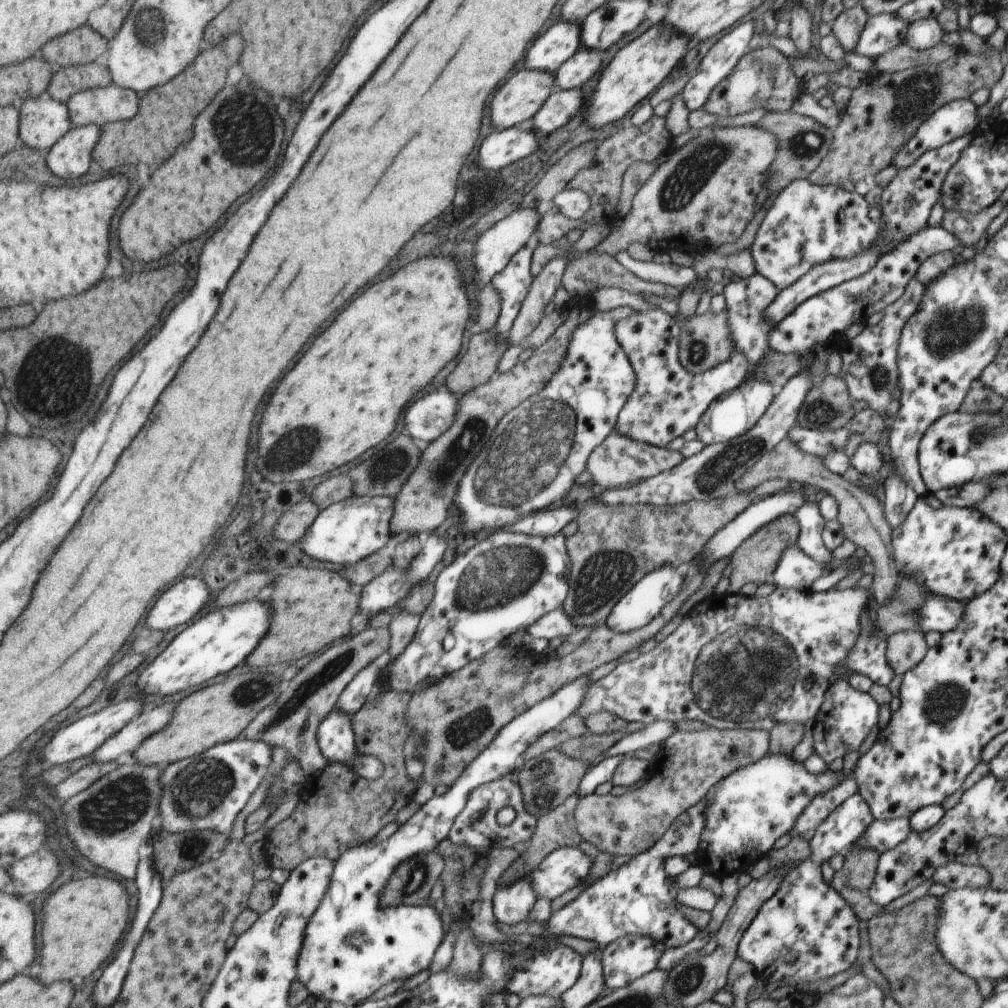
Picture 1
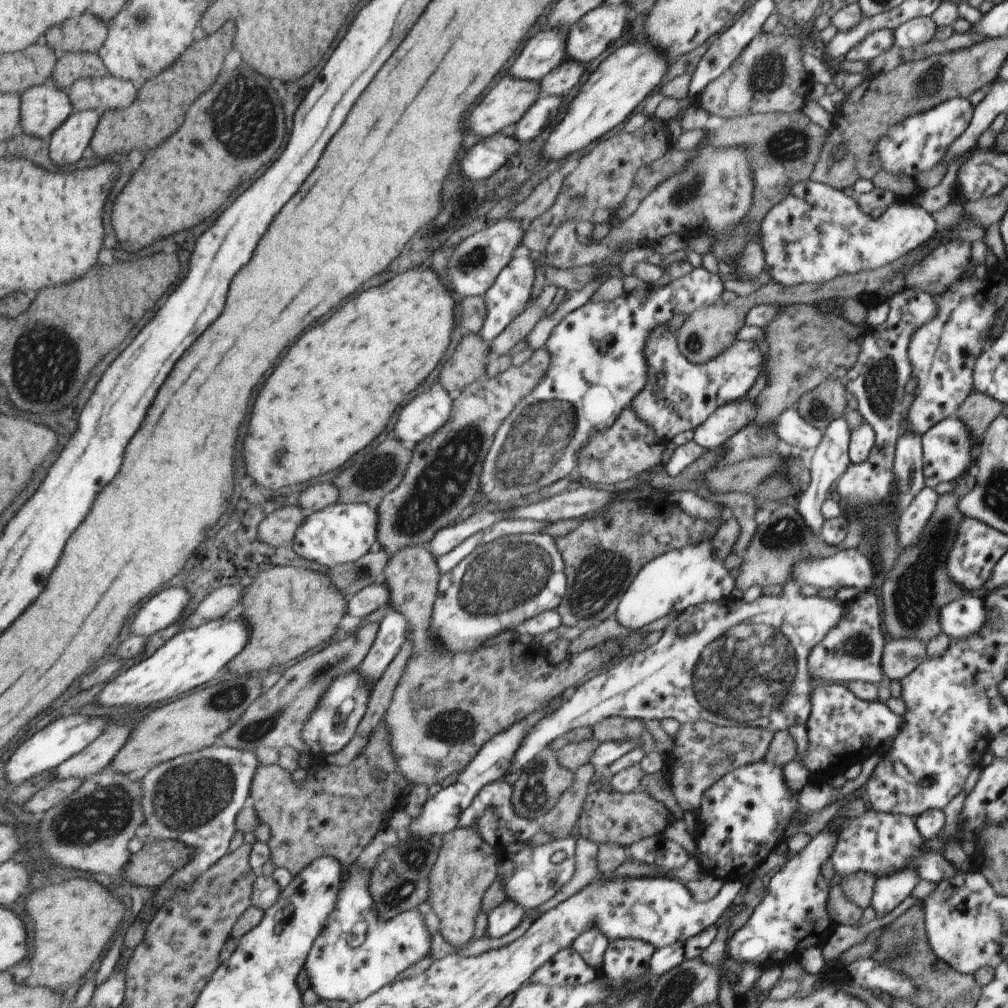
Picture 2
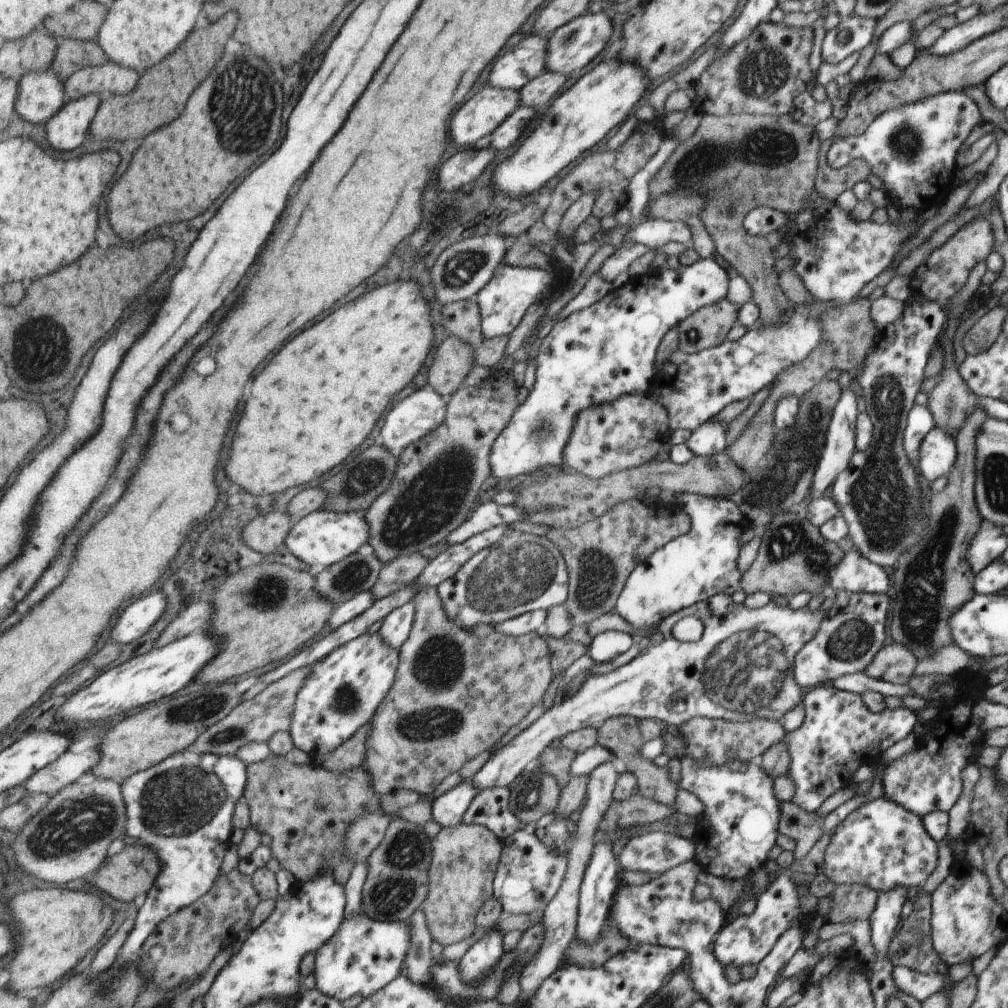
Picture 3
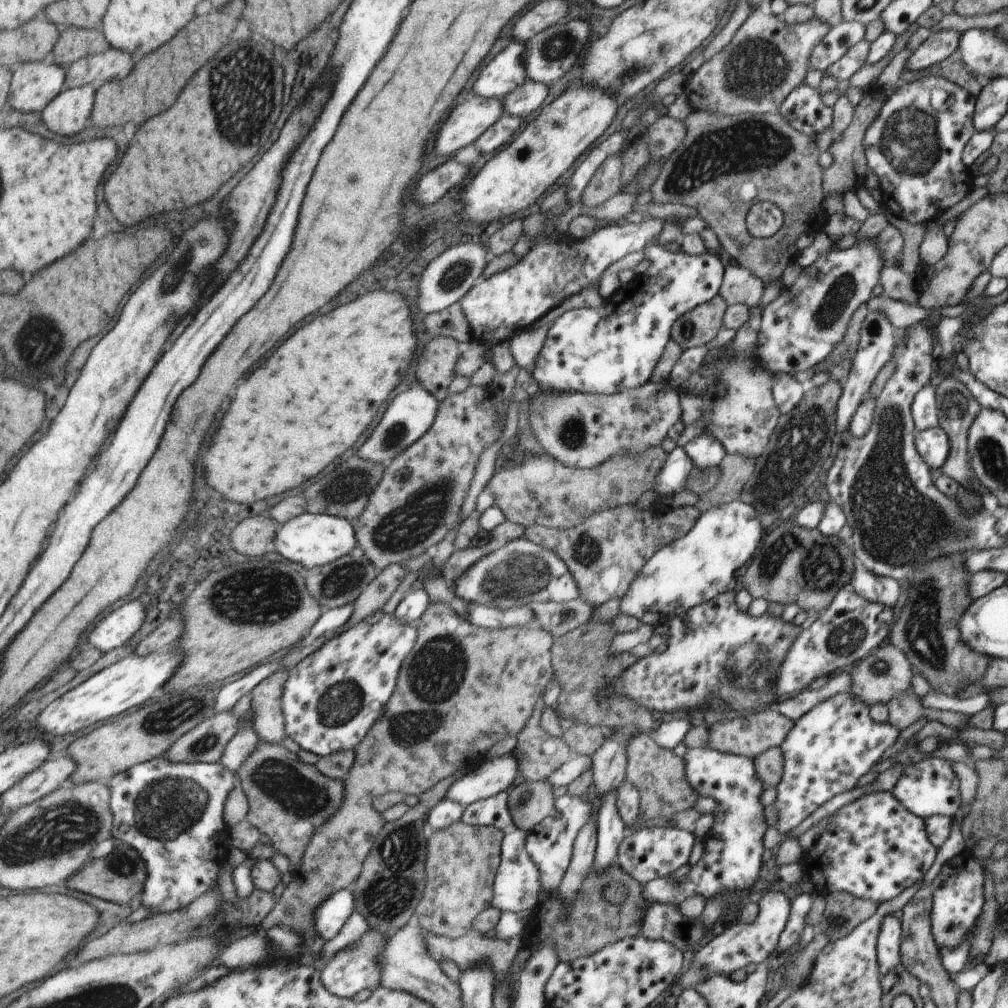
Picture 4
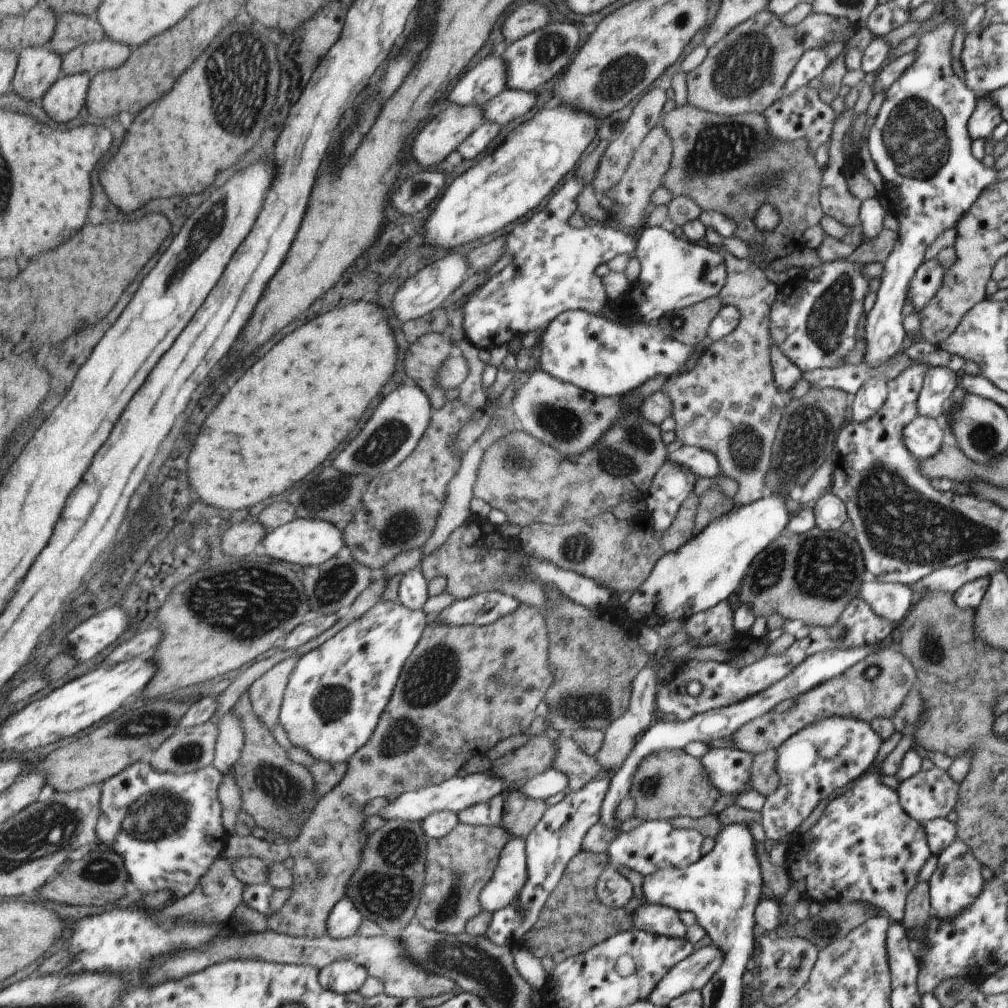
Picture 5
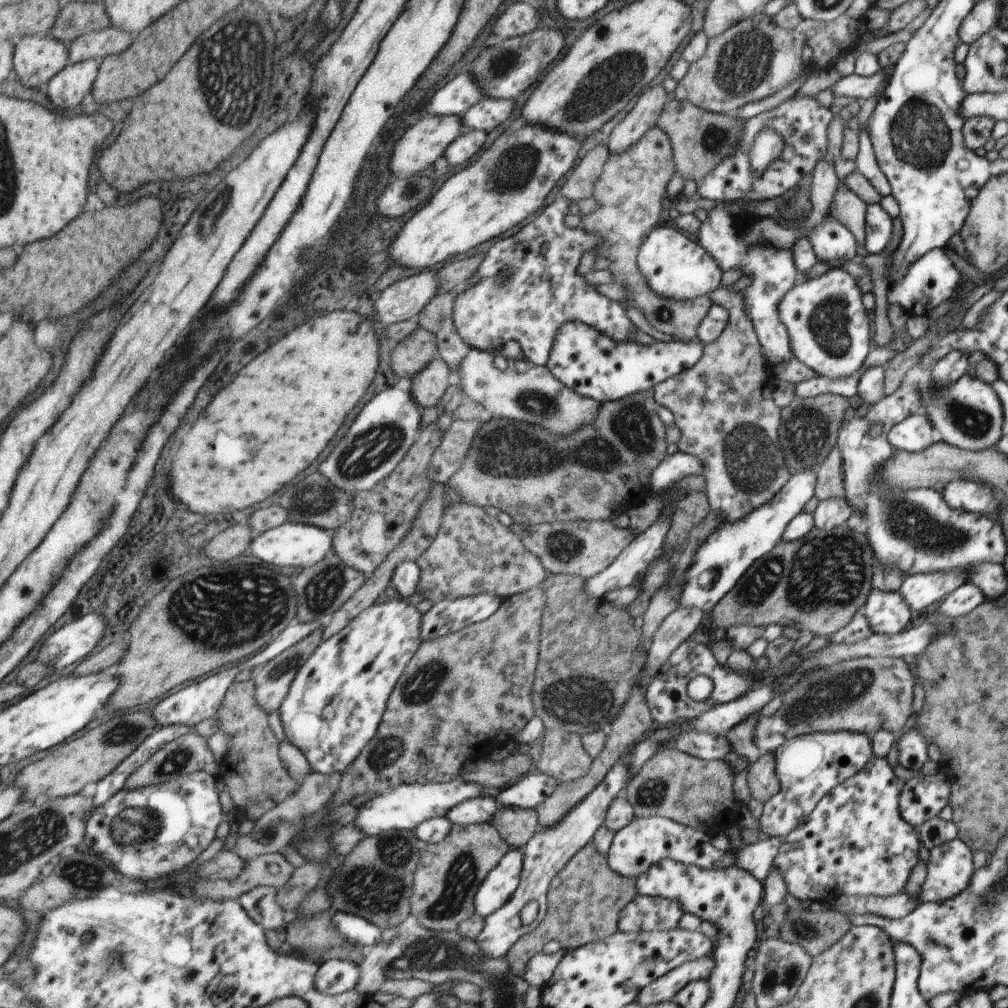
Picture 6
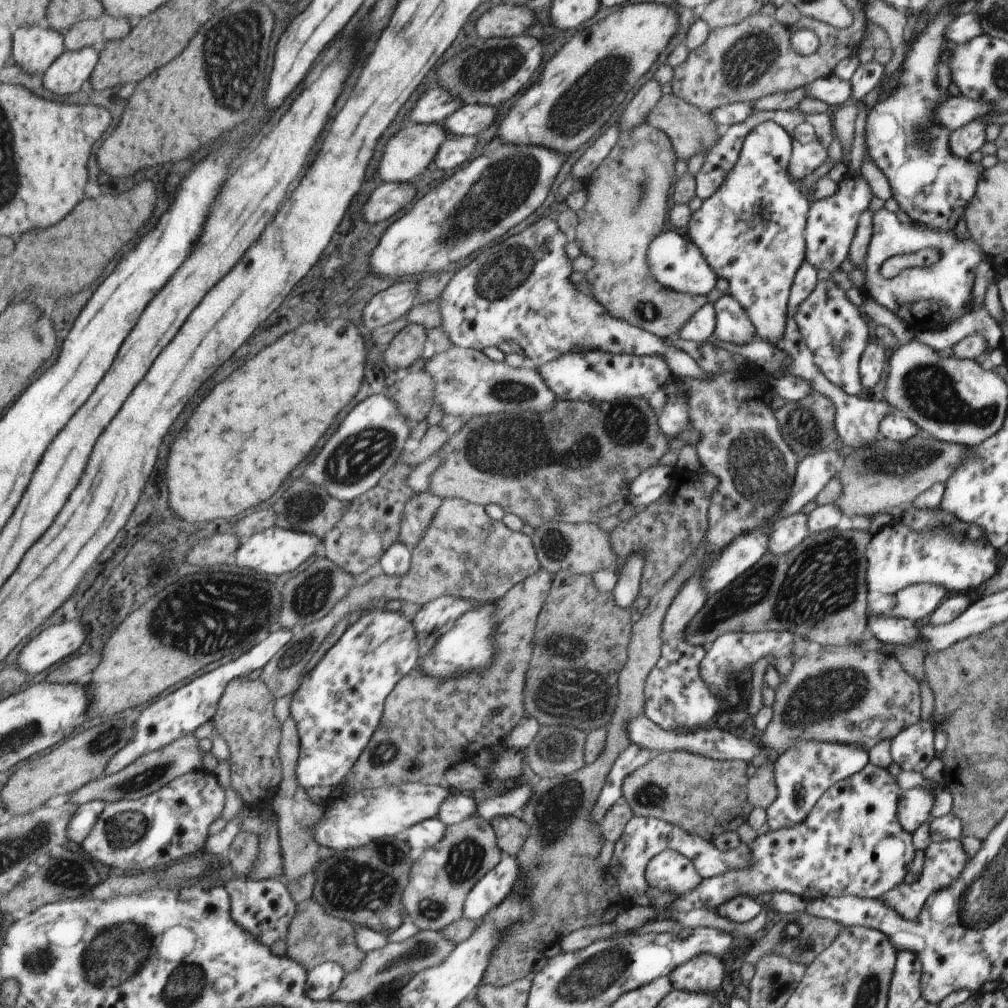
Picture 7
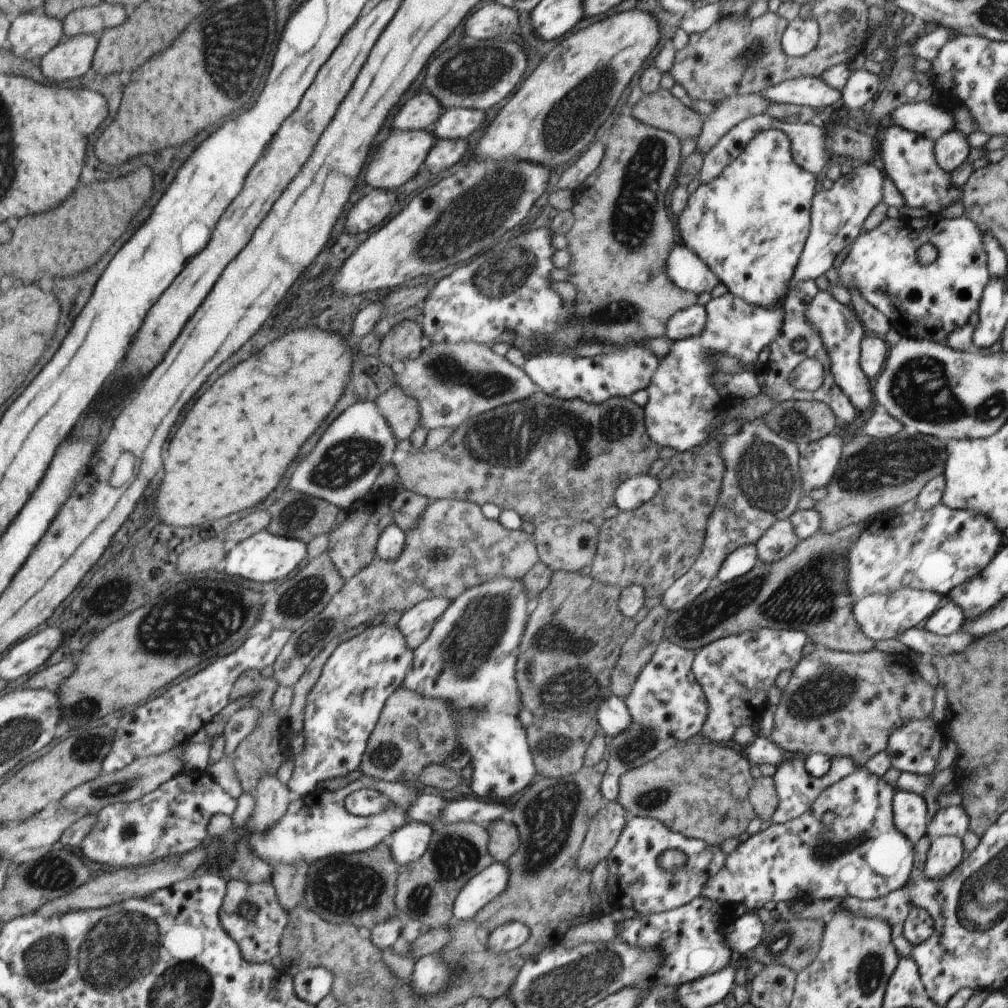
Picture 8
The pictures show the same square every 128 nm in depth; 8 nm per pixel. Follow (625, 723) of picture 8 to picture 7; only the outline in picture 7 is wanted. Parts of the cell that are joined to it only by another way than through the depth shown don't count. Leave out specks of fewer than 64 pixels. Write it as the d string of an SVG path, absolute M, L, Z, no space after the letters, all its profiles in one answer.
M646 716L636 717L629 722L628 732L631 742L655 753L668 751L688 751L694 755L710 757L716 760L740 759L750 762L759 754L759 746L752 740L735 736L733 730L720 725L715 728L700 727L693 731L664 730Z

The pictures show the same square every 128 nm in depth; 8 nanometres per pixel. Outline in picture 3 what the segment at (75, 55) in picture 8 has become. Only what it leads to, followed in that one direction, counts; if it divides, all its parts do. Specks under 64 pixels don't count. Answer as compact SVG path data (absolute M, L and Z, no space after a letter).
M95 93L80 100L70 100L47 125L54 149L62 152L80 148L90 135L103 102Z

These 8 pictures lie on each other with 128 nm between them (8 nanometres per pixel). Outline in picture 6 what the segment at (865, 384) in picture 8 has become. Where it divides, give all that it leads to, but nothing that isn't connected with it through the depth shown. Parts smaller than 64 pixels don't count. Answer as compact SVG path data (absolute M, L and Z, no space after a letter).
M831 267L817 278L796 281L779 307L780 320L789 332L795 358L815 370L818 376L832 380L852 376L872 350L870 320L862 299L856 280L840 267Z

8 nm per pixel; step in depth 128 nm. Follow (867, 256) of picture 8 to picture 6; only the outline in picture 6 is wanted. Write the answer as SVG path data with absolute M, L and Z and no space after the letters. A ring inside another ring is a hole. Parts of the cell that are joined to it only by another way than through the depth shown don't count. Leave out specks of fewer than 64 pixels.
M880 203L867 205L865 247L868 254L878 254L890 242L892 217L882 209ZM935 248L907 268L907 273L902 280L890 285L887 300L889 304L900 304L908 316L928 314L936 304L942 304L952 296L958 282L960 282L960 272L952 266L943 249Z

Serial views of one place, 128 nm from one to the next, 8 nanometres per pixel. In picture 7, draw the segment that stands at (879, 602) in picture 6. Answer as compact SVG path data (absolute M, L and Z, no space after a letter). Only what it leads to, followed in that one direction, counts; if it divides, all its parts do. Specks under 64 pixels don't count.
M883 614L870 615L871 636L875 636L882 643L893 645L917 646L918 629L914 622L900 617L891 617Z

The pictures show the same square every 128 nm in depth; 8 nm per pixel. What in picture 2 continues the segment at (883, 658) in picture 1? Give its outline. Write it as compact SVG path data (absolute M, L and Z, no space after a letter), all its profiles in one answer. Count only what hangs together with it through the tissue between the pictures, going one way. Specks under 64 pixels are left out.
M872 589L861 591L854 599L843 602L847 615L831 632L828 632L823 643L816 644L811 653L807 668L811 672L812 680L822 683L850 684L856 681L873 683L886 680L883 674L882 661L884 636L880 628L880 604L878 598L872 594Z

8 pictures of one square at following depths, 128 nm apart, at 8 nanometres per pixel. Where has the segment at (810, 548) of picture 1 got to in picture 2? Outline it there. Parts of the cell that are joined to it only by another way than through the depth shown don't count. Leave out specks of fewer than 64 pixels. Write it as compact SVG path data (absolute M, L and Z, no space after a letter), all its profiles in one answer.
M840 416L837 420L832 420L832 423L827 427L820 442L816 448L814 456L812 456L812 466L810 469L810 486L803 492L798 502L798 512L800 516L807 522L808 528L812 528L812 532L820 536L824 518L821 514L822 504L831 496L830 487L837 483L838 478L846 472L846 468L851 464L849 458L849 444L851 440L851 431L846 422L846 418Z

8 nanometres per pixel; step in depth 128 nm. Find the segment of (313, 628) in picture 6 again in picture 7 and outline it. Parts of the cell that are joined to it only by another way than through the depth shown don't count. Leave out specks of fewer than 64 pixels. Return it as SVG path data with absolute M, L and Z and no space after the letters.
M286 628L271 633L248 654L241 656L239 659L232 660L226 665L212 670L204 674L204 676L200 676L199 679L178 688L178 690L164 696L164 698L154 701L142 712L142 715L136 721L137 731L134 740L115 756L115 759L112 760L110 766L107 768L107 775L118 774L144 755L159 751L179 738L188 736L189 734L194 735L194 732L200 726L204 726L206 722L214 720L214 716L216 716L216 712L220 708L220 700L222 700L222 696L224 696L228 685L240 677L246 677L250 672L256 672L258 668L266 667L294 638L295 631Z

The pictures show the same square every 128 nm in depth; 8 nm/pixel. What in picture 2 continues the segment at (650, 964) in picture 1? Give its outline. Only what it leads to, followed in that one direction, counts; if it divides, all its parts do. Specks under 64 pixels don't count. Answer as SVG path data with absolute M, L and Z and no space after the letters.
M617 939L609 942L606 956L603 960L603 967L599 972L593 971L592 966L587 964L582 954L578 949L574 949L572 946L564 948L560 951L549 963L545 963L535 975L531 977L529 982L535 984L544 984L550 986L573 986L573 984L580 985L581 983L596 980L599 973L603 977L611 977L615 982L628 982L628 980L641 981L640 976L646 974L648 970L648 964L655 949L652 944L640 940L632 939Z

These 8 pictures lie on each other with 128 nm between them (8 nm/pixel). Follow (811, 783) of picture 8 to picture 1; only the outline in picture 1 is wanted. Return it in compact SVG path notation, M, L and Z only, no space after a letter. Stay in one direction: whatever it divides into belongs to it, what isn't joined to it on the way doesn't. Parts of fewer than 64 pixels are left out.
M838 680L828 688L822 711L814 720L814 751L827 765L836 764L836 760L845 758L850 752L863 753L870 743L881 733L879 707L869 693L852 688L850 682Z

